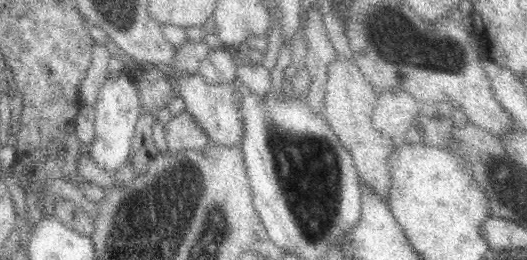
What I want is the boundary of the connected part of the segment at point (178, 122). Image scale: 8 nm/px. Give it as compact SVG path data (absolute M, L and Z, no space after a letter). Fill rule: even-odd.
M186 112L171 117L163 126L167 154L173 156L183 149L202 150L207 146L207 139L202 130L196 128L192 118Z

